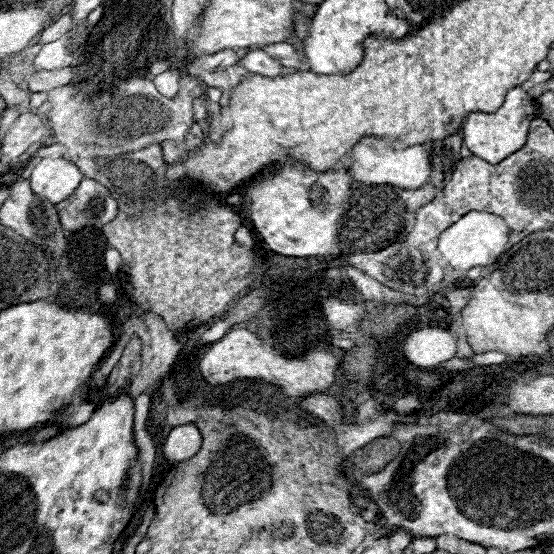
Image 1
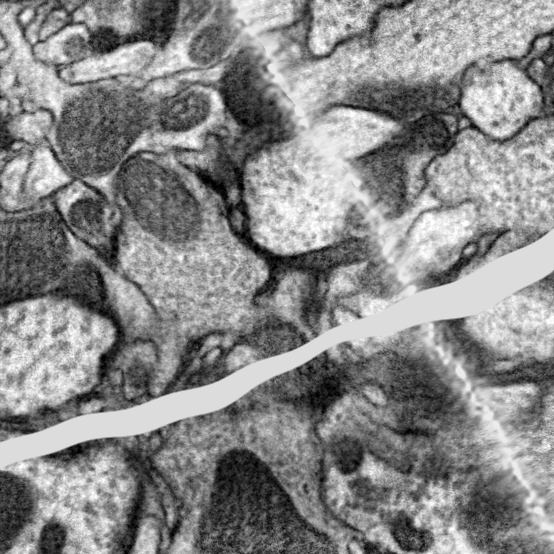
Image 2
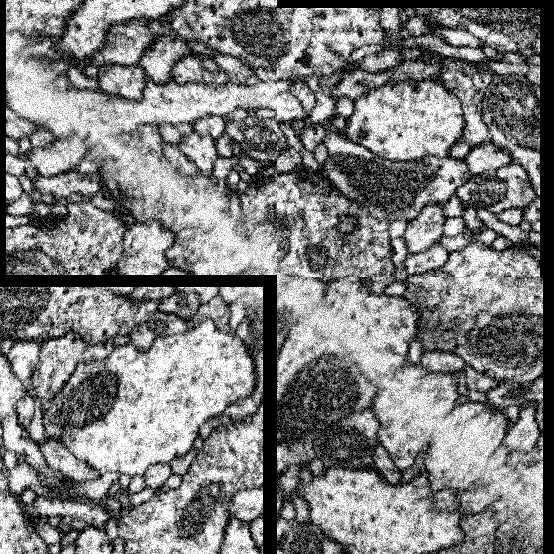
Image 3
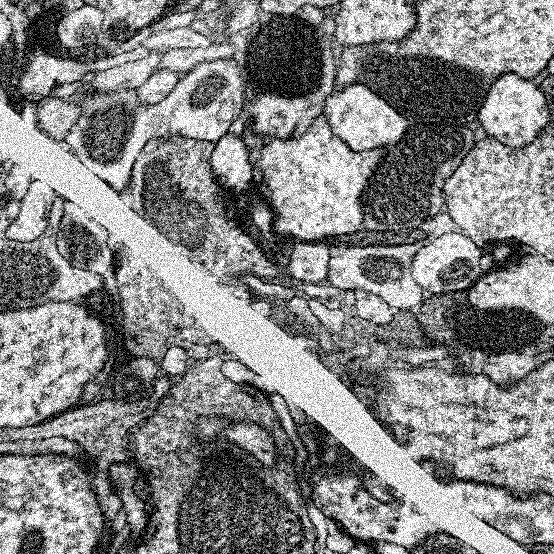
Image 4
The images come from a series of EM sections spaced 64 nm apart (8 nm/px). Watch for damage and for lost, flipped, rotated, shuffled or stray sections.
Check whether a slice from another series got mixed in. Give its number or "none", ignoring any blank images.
3

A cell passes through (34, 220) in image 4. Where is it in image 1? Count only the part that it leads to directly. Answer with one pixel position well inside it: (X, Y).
(57, 179)

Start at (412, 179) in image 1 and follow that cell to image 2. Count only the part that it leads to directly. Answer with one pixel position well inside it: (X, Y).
(357, 132)

